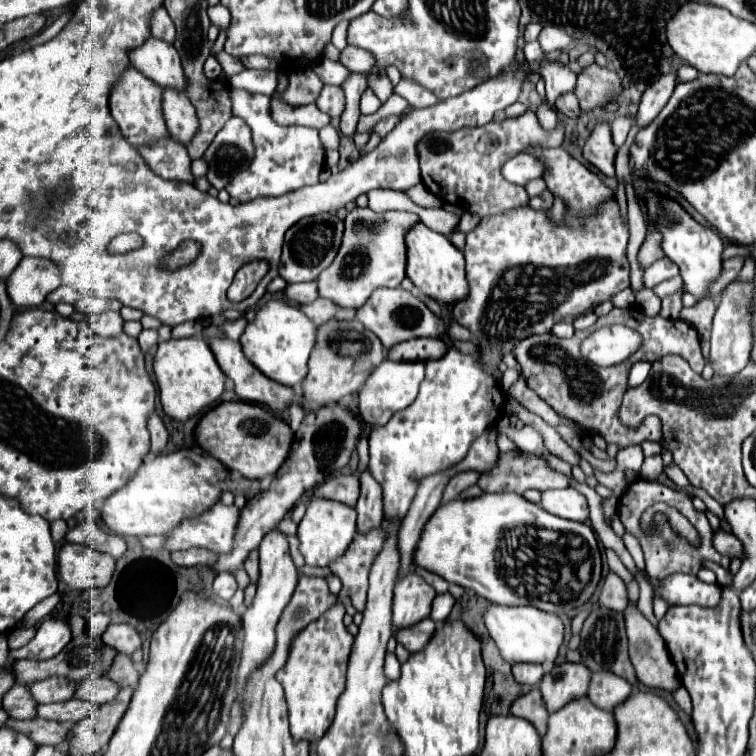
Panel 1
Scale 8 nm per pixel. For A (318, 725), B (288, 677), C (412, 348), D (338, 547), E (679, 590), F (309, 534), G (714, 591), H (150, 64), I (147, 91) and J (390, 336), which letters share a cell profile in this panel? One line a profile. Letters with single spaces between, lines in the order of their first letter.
A B
C
D F
E G
H
I
J

